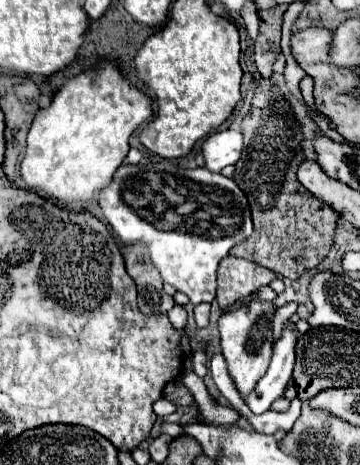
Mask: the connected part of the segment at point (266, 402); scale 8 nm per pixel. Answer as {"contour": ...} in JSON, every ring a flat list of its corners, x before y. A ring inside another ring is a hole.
{"contour":[[285,327,279,341,273,343,273,357,265,377,245,399,253,413,265,413,267,409,271,409,273,401,283,397,295,365,295,343,297,343,295,331,291,327]]}

